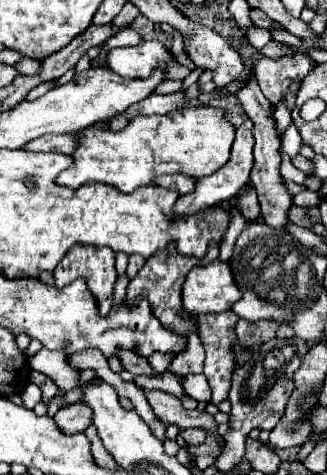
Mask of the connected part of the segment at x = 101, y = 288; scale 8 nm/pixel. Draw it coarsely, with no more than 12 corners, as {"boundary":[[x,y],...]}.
{"boundary":[[74,246],[54,270],[60,290],[84,278],[100,316],[116,282],[110,248]]}

